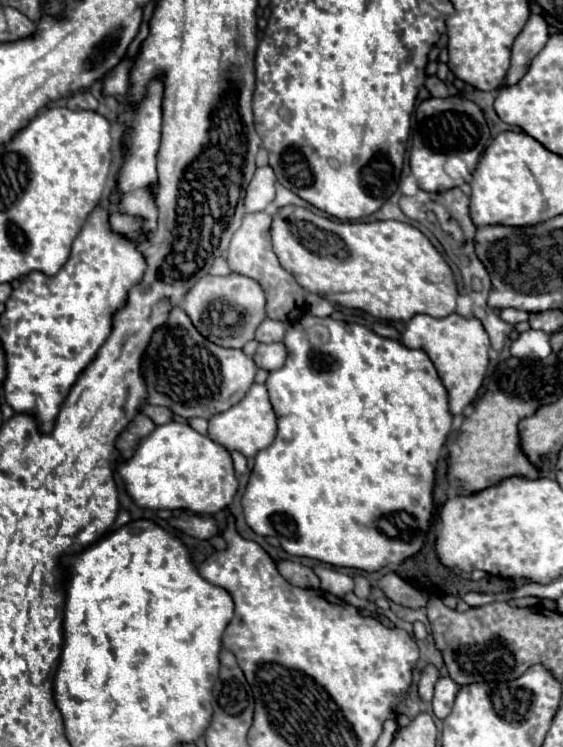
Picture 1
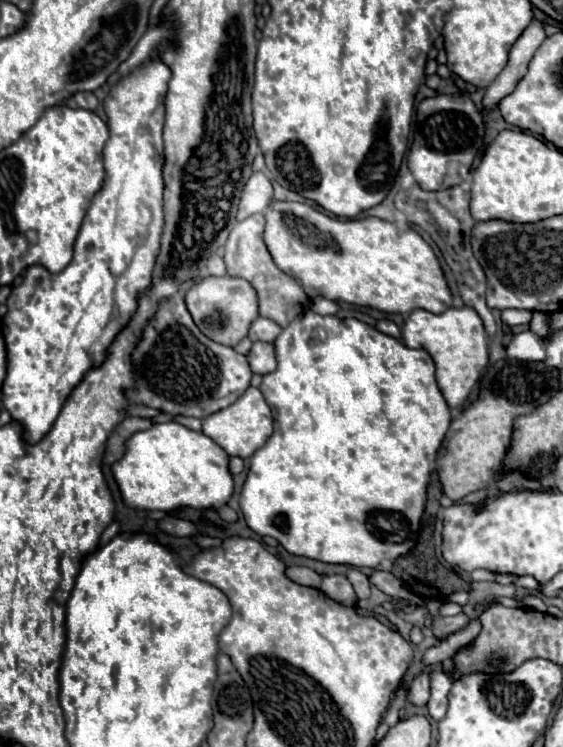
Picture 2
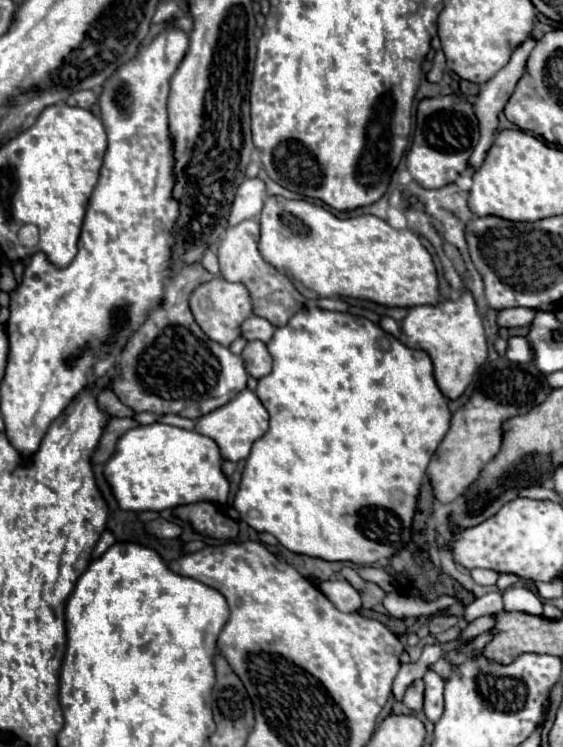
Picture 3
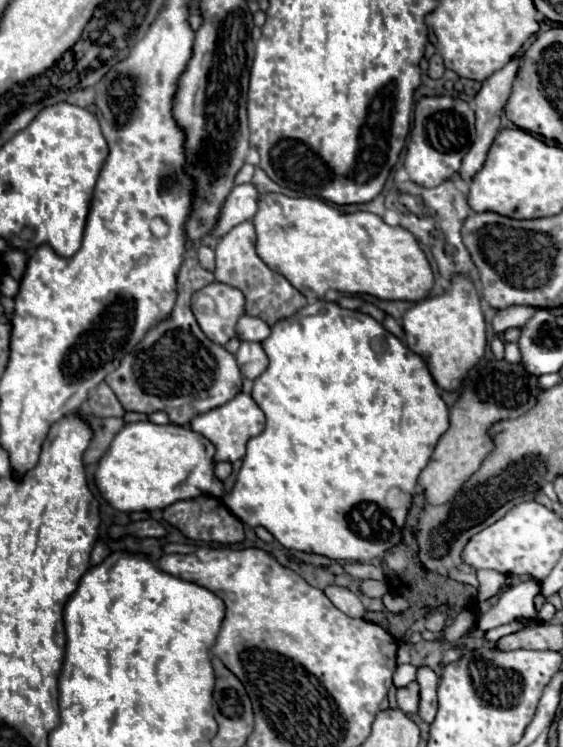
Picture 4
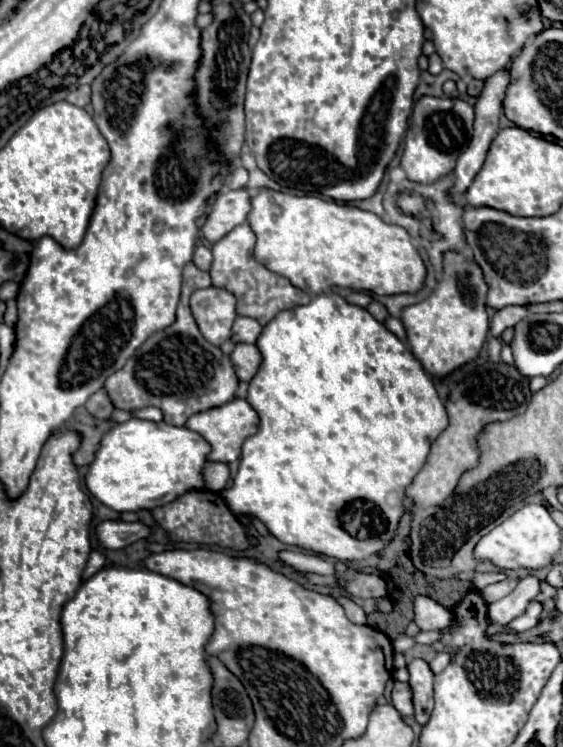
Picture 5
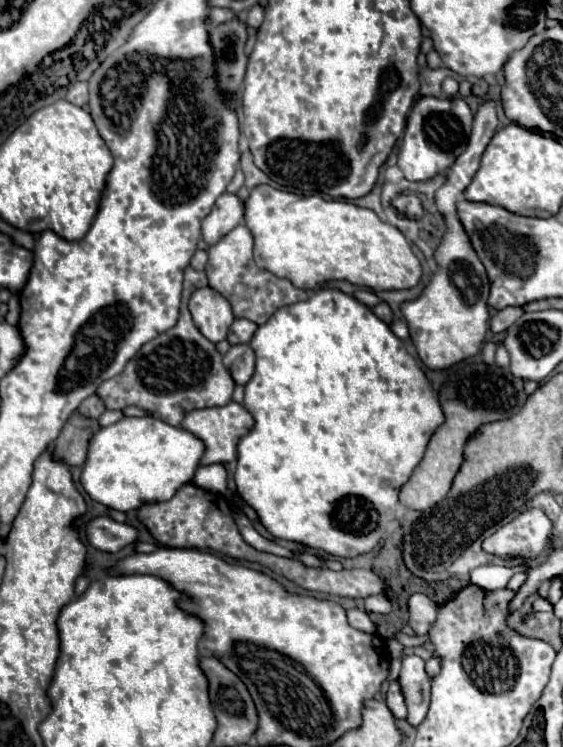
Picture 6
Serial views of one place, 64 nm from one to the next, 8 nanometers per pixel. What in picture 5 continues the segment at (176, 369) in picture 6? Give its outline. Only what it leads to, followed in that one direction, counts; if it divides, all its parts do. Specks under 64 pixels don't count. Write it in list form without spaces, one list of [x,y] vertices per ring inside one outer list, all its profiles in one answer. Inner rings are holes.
[[[188,262],[182,272],[182,296],[176,310],[176,322],[150,336],[124,368],[114,372],[104,384],[116,408],[142,410],[146,406],[156,406],[164,412],[166,424],[184,426],[192,414],[222,406],[236,396],[238,376],[230,358],[202,336],[188,306],[190,294],[196,288],[208,286],[212,286],[210,274],[196,268],[194,262]]]

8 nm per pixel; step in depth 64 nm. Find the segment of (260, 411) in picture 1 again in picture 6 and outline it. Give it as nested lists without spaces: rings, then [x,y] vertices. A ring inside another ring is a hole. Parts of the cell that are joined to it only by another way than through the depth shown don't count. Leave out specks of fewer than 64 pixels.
[[[230,402],[226,406],[216,406],[216,408],[204,408],[204,410],[192,410],[190,414],[186,414],[186,418],[182,420],[182,428],[196,434],[204,444],[206,444],[206,452],[202,456],[202,466],[204,464],[226,464],[236,460],[238,454],[238,440],[242,436],[246,436],[246,432],[250,432],[250,428],[254,428],[254,416],[250,416],[250,412],[244,408],[244,404],[238,402]]]

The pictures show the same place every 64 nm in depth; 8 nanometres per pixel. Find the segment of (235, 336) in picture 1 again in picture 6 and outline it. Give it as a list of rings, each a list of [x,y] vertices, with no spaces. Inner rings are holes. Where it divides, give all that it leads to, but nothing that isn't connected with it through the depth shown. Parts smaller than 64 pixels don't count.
[[[198,288],[192,294],[188,308],[194,322],[198,324],[198,330],[210,342],[216,344],[220,340],[226,340],[228,328],[234,322],[234,314],[230,302],[220,292],[212,288]]]

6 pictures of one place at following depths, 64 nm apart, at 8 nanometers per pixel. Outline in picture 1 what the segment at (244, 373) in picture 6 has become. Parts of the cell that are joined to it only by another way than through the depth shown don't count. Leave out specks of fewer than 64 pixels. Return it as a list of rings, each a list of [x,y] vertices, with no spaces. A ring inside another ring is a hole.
[[[260,344],[258,352],[254,354],[254,362],[258,368],[264,370],[278,370],[286,360],[286,346],[284,344]]]

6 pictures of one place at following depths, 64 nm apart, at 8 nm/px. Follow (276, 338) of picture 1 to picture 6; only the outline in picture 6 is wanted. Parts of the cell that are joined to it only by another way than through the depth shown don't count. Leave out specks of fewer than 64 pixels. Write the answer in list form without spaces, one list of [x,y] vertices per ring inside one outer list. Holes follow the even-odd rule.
[[[236,318],[230,326],[230,332],[228,332],[228,342],[234,346],[234,344],[248,344],[254,336],[254,332],[258,330],[258,324],[254,324],[252,320],[246,320],[246,318]]]

